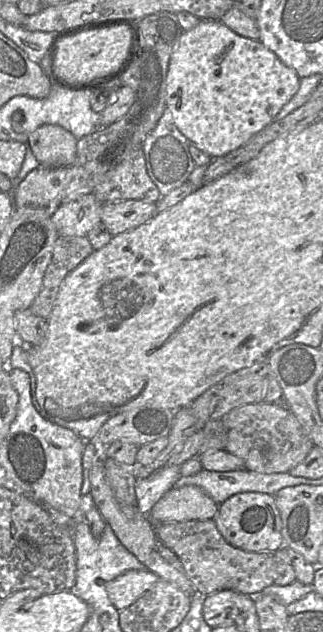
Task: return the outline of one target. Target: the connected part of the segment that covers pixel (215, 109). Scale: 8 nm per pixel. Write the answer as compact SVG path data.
M201 20L194 28L182 33L171 54L166 78L166 107L171 111L174 123L187 139L212 158L216 158L225 156L227 153L239 148L253 135L272 123L277 113L296 94L299 87L300 77L298 74L292 68L285 65L259 39L243 37L219 20Z

